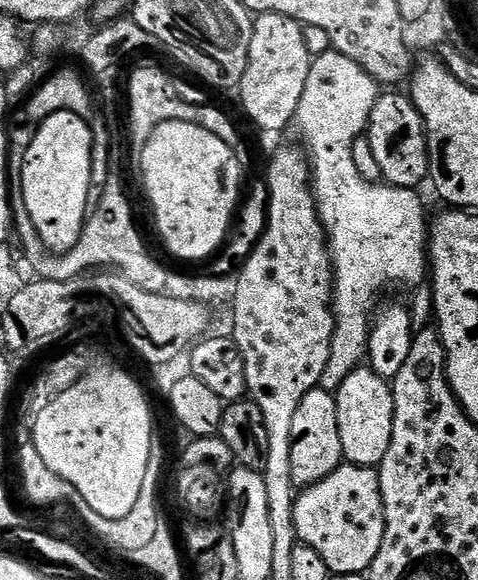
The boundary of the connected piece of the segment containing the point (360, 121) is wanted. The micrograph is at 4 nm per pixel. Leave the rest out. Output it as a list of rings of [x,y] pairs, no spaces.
[[[332,50],[312,59],[305,91],[301,94],[301,106],[297,106],[293,121],[294,131],[299,131],[303,139],[302,147],[311,169],[315,209],[319,212],[319,220],[331,249],[335,333],[333,346],[329,350],[329,362],[325,362],[325,374],[321,374],[319,387],[332,394],[339,389],[341,382],[345,382],[345,378],[349,378],[349,374],[353,374],[355,368],[367,360],[367,343],[371,337],[373,313],[377,308],[375,299],[379,291],[390,284],[419,284],[429,276],[429,215],[423,209],[423,200],[418,196],[420,193],[413,188],[392,188],[386,182],[365,182],[353,162],[351,142],[366,133],[373,106],[380,95],[381,85],[364,68],[357,66],[353,58],[345,58],[345,54]]]

